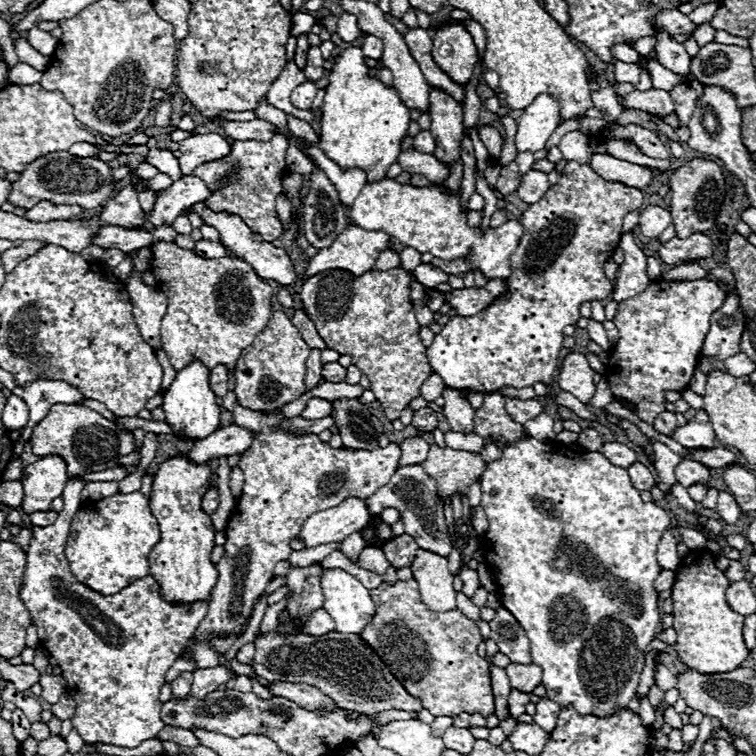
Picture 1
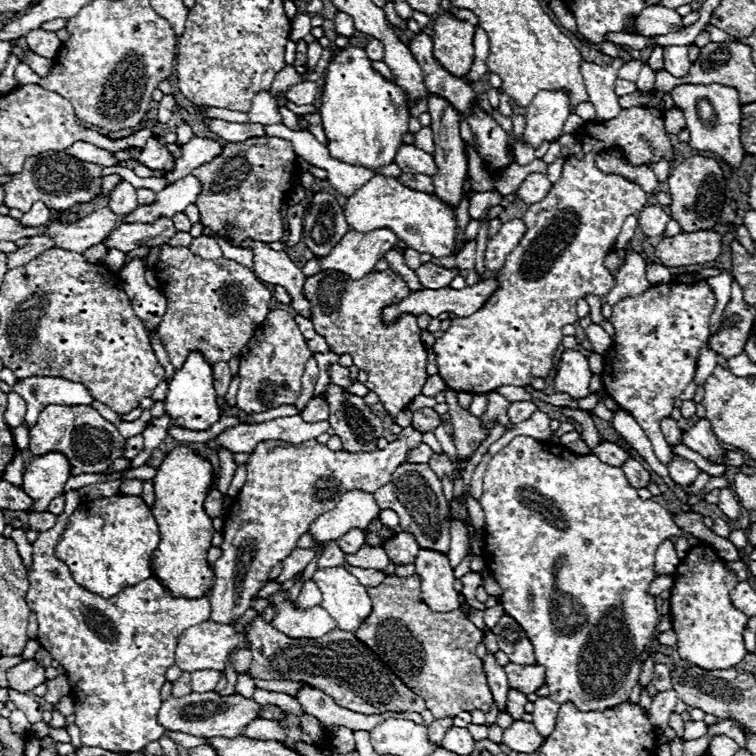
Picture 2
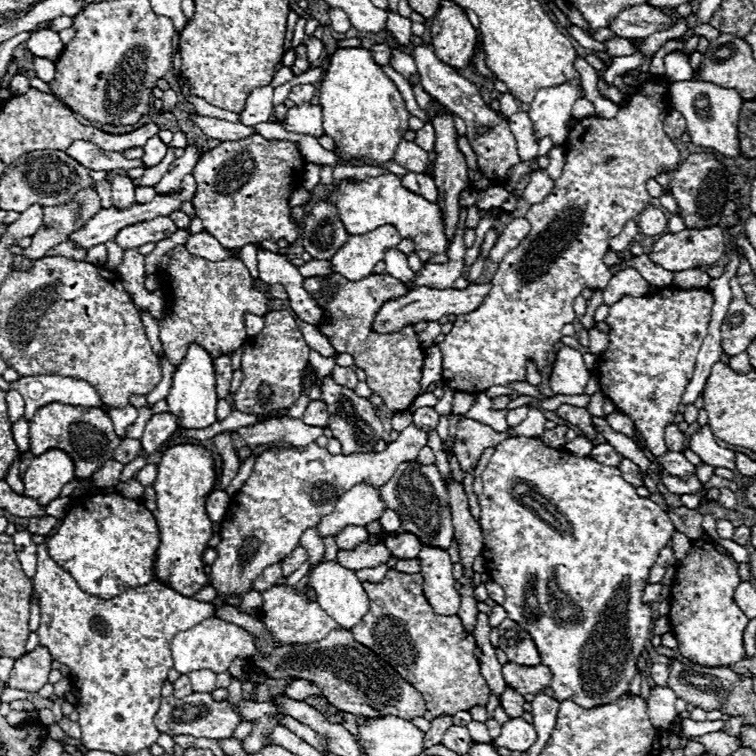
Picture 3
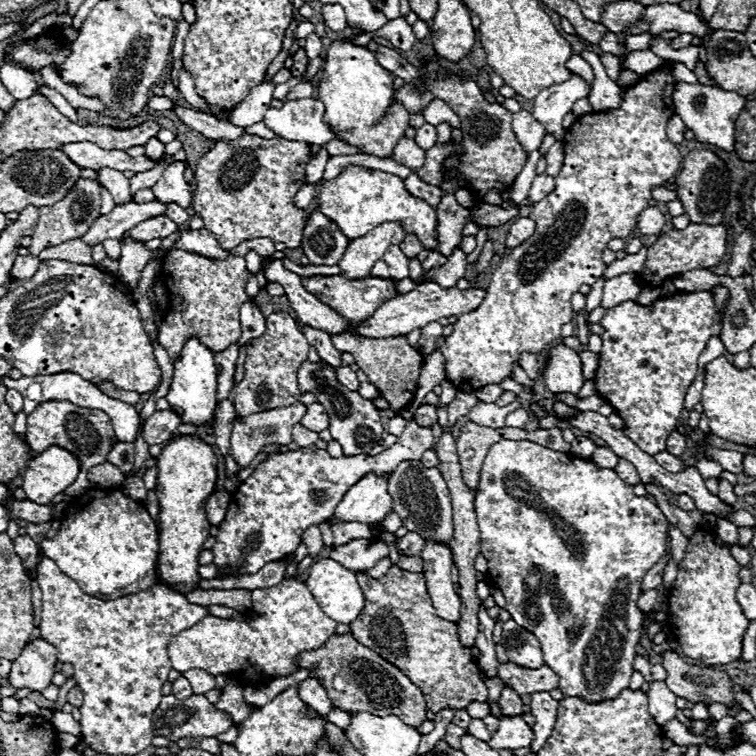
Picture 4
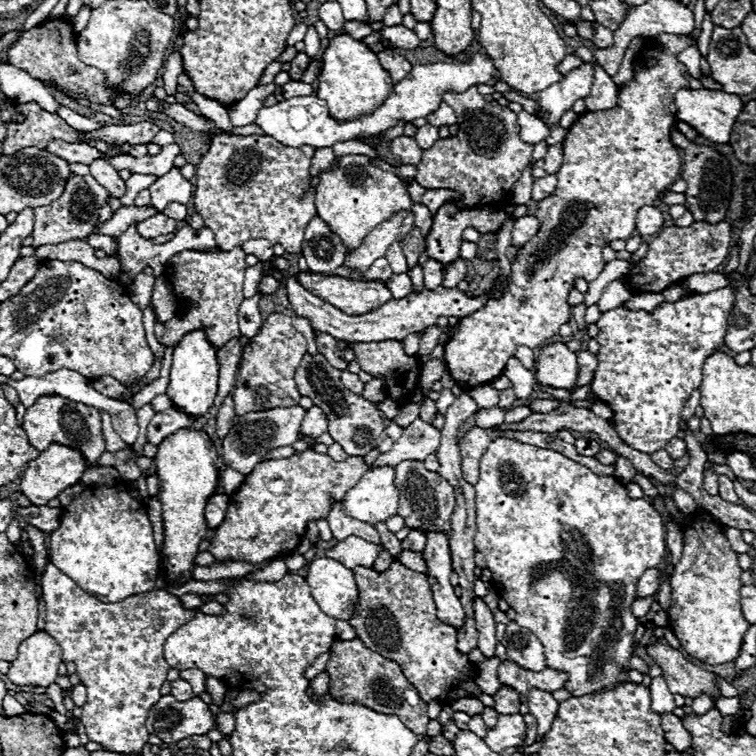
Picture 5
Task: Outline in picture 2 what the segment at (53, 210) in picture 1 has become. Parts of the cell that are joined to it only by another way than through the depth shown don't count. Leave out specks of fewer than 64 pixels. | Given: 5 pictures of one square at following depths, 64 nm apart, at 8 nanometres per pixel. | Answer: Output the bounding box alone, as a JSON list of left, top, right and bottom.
[20,202,52,226]

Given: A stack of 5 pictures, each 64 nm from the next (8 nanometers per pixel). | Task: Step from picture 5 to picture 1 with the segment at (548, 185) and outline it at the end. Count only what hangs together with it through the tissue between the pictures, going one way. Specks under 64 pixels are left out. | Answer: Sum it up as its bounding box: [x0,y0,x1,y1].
[516,170,550,204]

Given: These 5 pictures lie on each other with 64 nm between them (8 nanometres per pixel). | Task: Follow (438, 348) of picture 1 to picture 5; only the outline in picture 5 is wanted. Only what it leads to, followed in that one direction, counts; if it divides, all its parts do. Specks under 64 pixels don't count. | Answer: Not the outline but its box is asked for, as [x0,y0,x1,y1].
[444,34,696,392]

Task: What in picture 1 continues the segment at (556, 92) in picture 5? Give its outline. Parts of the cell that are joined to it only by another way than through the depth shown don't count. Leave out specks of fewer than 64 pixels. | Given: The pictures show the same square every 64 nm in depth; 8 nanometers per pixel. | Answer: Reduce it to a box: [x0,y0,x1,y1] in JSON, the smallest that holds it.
[516,94,560,152]

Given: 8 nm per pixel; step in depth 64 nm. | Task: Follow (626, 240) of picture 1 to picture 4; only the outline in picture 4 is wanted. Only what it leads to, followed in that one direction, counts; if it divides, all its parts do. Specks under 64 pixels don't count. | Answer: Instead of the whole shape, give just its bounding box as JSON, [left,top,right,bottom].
[602,272,642,308]

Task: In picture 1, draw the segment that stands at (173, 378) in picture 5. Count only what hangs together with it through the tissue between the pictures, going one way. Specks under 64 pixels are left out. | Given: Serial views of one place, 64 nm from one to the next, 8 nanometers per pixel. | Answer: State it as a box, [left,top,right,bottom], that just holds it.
[164,362,220,440]

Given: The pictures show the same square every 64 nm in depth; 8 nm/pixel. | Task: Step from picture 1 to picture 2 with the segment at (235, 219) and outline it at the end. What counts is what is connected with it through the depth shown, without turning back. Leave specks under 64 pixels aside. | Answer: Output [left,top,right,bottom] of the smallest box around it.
[240,240,310,318]

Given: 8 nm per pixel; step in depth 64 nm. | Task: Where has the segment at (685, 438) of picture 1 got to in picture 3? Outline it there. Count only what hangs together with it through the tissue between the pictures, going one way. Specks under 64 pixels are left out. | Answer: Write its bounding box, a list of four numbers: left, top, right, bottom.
[688,426,734,470]

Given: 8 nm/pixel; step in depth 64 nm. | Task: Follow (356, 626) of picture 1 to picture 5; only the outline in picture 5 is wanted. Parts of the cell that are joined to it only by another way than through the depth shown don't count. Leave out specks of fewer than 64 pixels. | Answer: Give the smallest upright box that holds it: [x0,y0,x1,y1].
[306,558,358,620]

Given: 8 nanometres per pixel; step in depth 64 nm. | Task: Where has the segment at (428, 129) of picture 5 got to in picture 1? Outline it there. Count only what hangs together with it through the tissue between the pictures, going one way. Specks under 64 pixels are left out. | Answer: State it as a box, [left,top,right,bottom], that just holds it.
[414,130,436,154]

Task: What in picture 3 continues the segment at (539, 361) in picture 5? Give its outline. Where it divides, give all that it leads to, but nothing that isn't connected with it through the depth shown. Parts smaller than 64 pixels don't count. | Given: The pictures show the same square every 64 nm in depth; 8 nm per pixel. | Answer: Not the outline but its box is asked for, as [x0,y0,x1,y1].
[550,348,590,396]

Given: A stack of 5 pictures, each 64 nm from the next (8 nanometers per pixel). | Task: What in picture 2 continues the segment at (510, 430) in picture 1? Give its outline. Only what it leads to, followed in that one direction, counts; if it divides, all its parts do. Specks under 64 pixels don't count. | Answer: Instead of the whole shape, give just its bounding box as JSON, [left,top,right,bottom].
[480,392,514,430]

